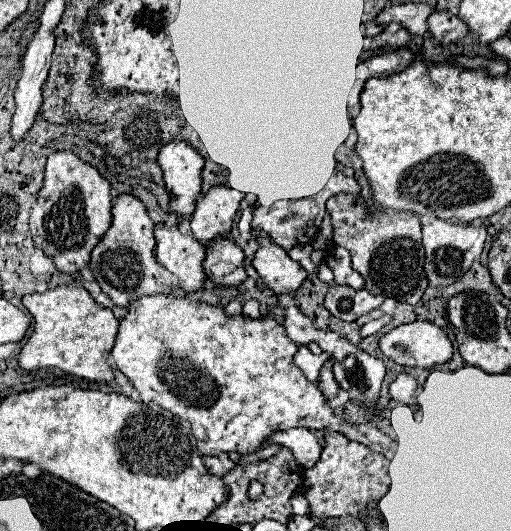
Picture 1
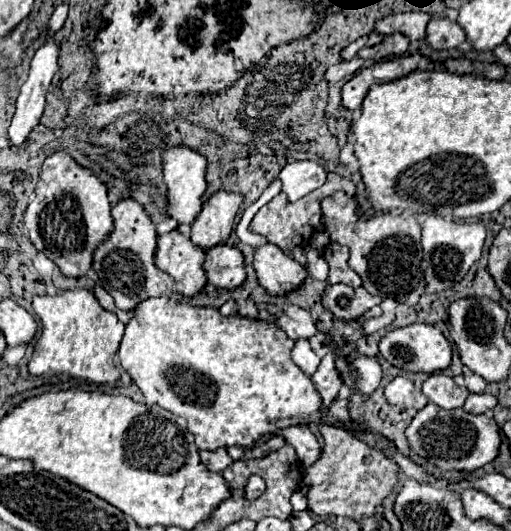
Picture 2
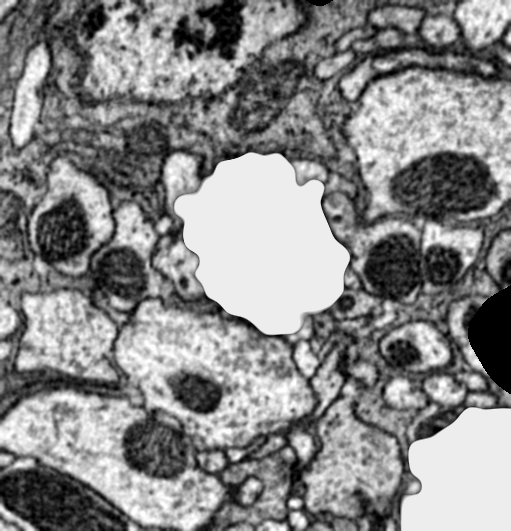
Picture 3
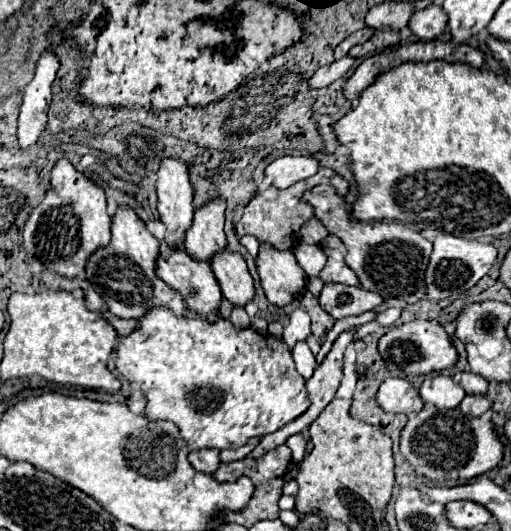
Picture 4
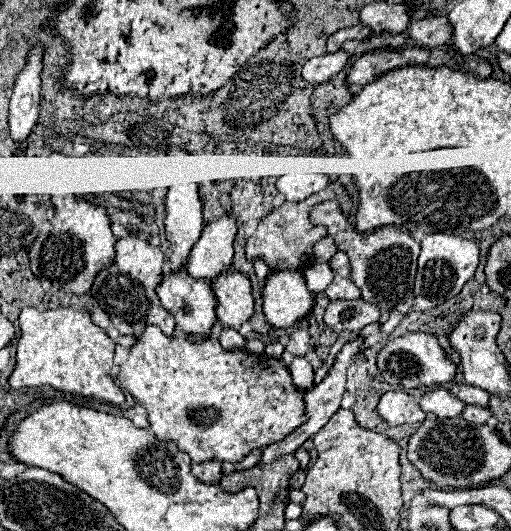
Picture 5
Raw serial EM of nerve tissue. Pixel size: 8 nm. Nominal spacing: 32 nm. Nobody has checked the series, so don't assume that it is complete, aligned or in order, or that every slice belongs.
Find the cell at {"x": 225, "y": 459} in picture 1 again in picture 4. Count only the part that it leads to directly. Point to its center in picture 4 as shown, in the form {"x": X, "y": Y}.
{"x": 206, "y": 461}

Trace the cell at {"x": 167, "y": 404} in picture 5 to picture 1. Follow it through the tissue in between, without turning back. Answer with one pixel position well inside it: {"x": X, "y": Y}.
{"x": 235, "y": 379}

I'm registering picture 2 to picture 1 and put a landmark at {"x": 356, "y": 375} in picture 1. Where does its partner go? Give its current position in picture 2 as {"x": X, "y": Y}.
{"x": 356, "y": 374}

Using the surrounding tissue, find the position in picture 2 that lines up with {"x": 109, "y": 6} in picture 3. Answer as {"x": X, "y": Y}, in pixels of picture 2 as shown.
{"x": 114, "y": 6}

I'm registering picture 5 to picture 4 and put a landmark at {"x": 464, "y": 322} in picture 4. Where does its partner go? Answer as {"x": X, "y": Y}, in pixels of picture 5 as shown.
{"x": 457, "y": 331}

